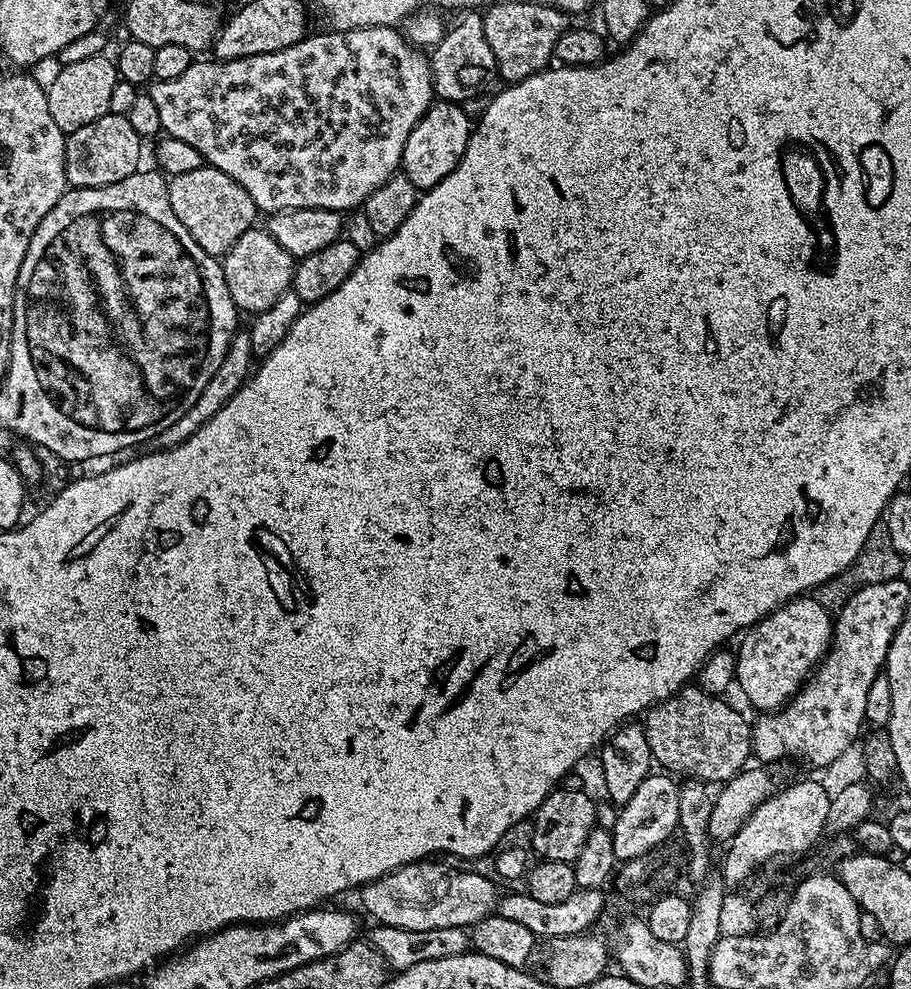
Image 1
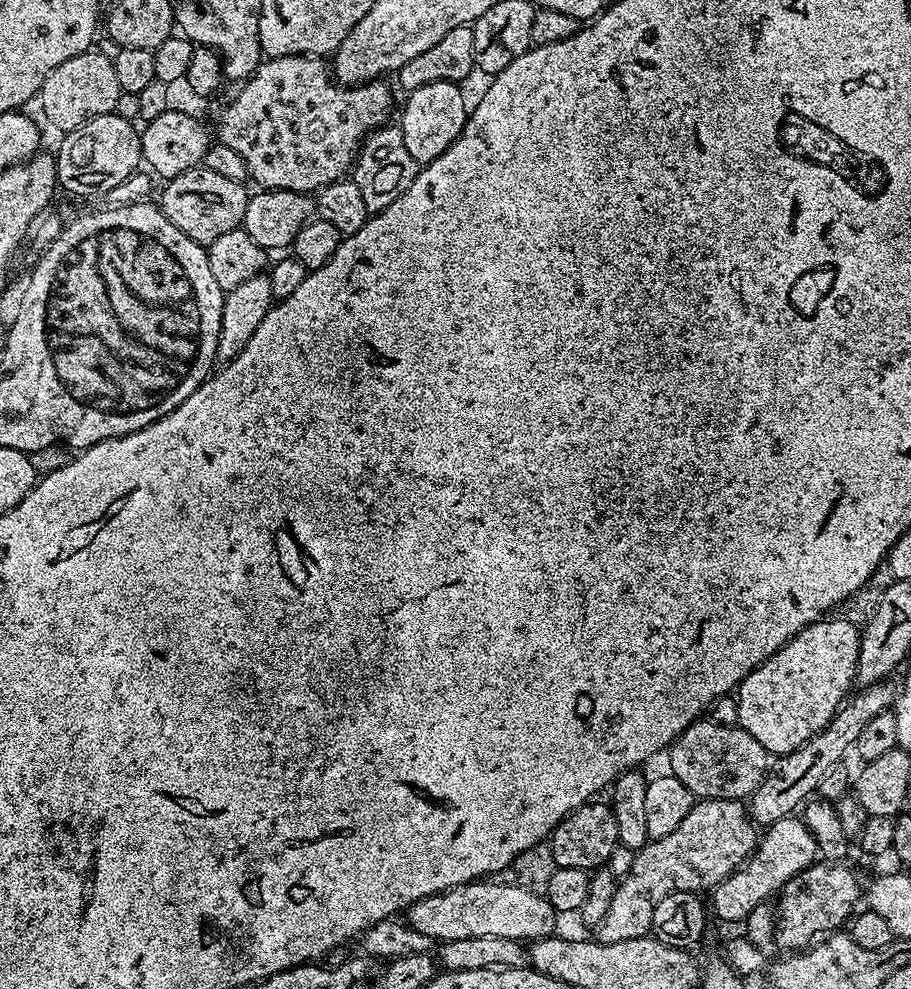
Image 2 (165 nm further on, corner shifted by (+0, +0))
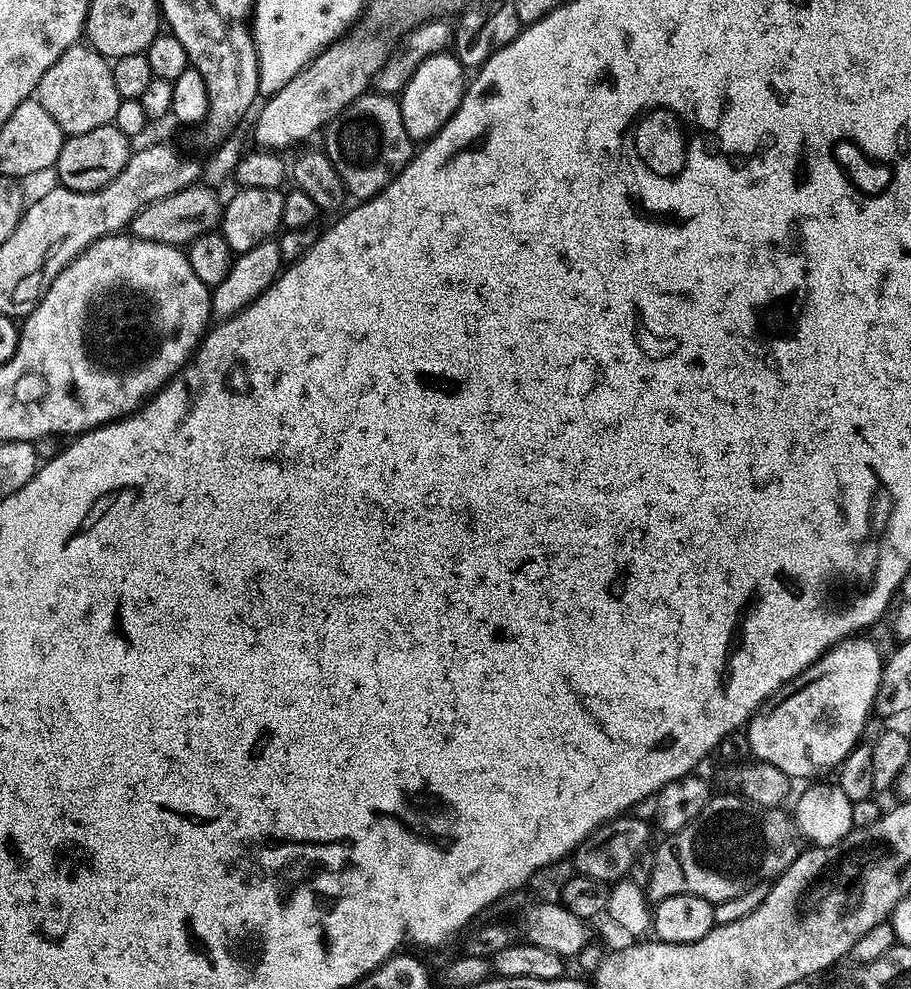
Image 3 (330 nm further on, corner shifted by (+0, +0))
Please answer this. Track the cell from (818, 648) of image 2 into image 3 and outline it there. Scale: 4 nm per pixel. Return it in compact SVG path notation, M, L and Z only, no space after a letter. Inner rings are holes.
M853 634L845 639L839 640L832 648L827 648L813 664L806 670L802 670L802 674L795 676L789 684L784 685L783 688L779 688L773 696L769 696L757 712L752 715L751 720L746 725L746 731L748 734L748 746L751 755L755 757L757 761L764 761L769 763L770 766L776 766L778 770L782 771L786 776L791 778L797 778L797 776L814 776L810 778L816 778L819 772L824 772L827 768L835 769L841 765L848 756L852 754L853 748L857 744L861 743L862 737L860 736L864 732L864 723L868 720L869 716L873 713L873 704L875 702L875 696L878 694L879 682L882 678L885 661L880 658L880 652L876 649L876 644L872 640L863 640L863 635Z

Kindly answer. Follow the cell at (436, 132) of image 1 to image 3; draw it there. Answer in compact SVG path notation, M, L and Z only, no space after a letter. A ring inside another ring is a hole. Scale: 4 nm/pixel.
M452 54L431 56L422 66L418 66L418 70L398 96L402 122L413 142L431 140L437 132L443 130L444 124L459 110L466 91L464 75L466 75L465 69Z

